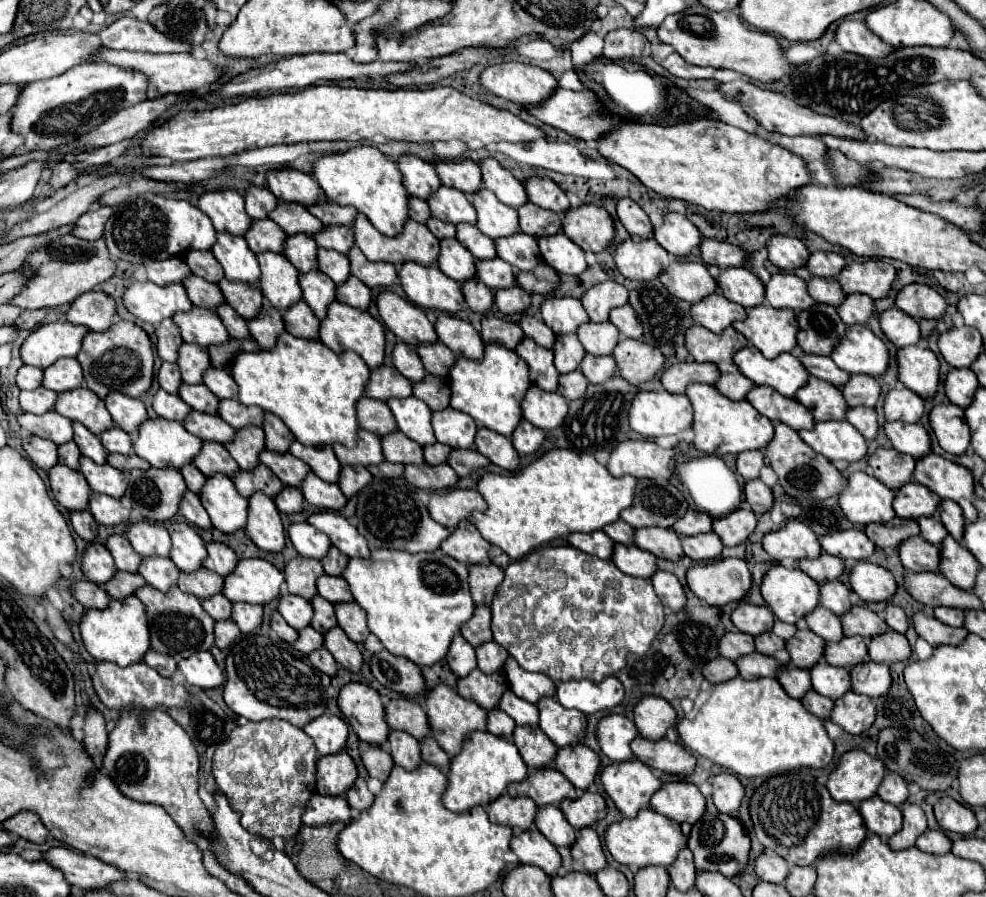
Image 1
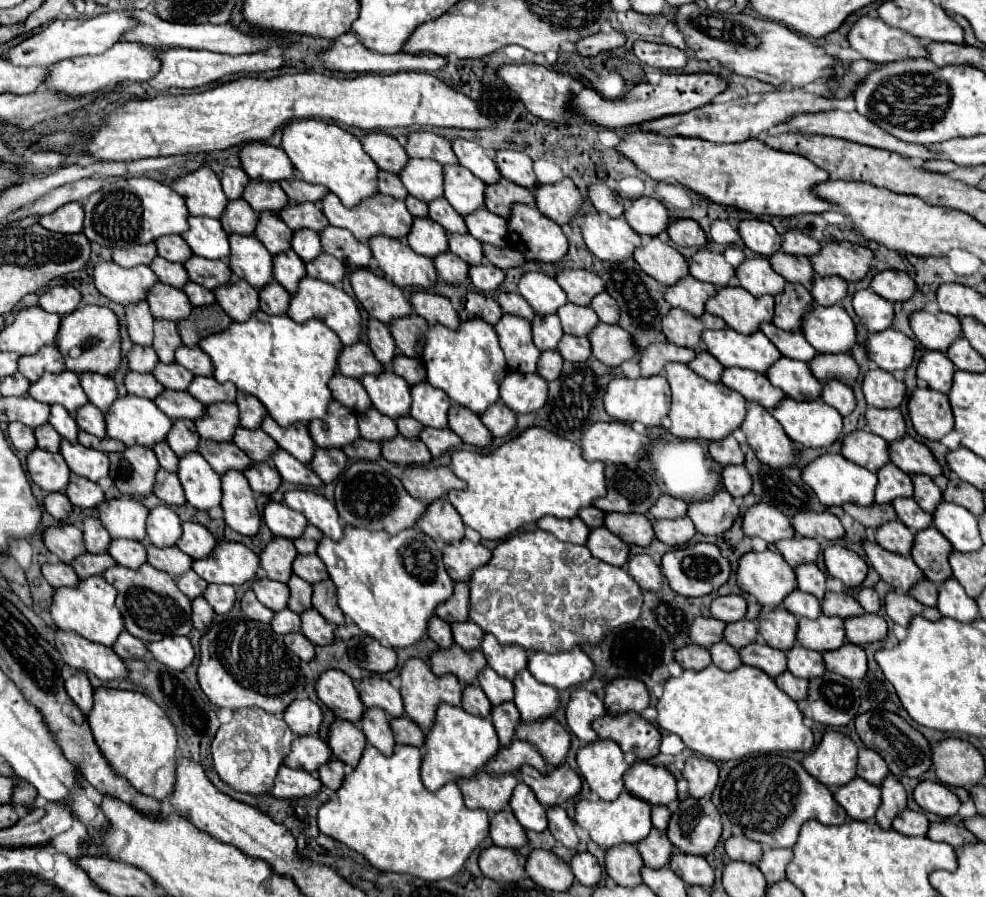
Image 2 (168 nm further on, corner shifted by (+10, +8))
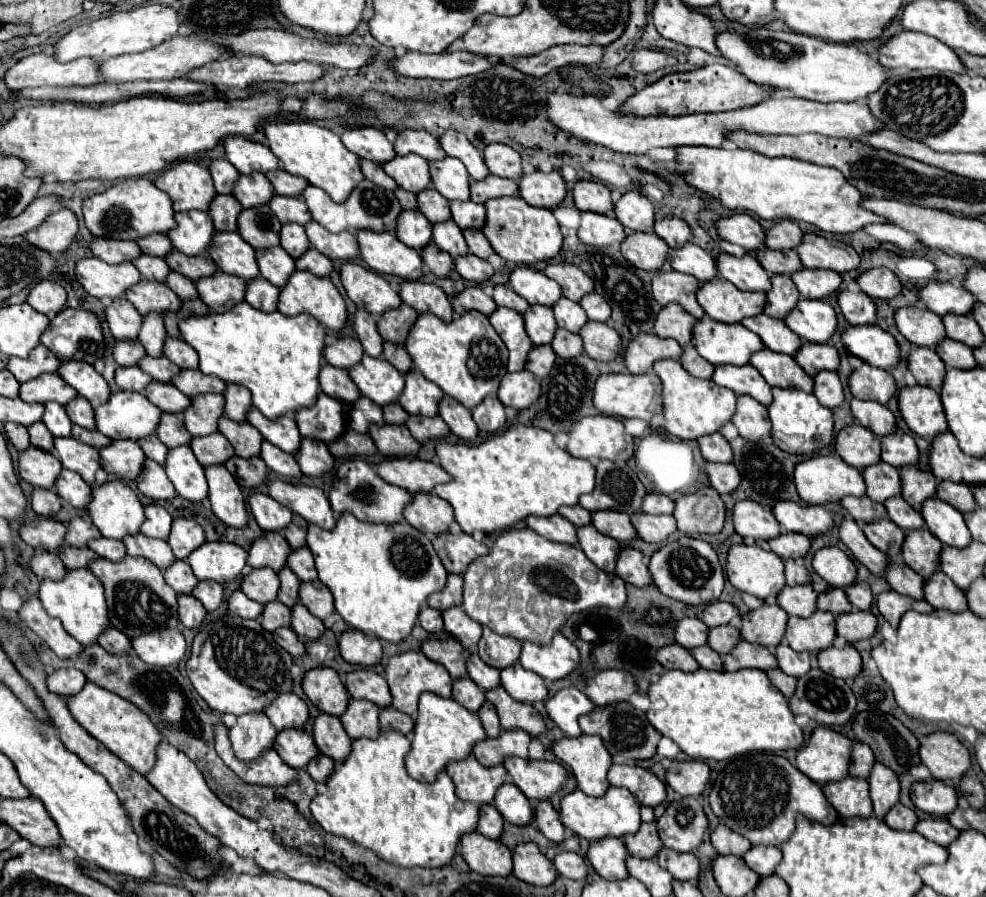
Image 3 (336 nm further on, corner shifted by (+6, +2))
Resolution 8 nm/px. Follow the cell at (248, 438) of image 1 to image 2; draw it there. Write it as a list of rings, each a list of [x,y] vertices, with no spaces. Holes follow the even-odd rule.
[[[219,401],[219,403],[207,405],[205,415],[195,419],[197,433],[201,437],[213,439],[213,441],[231,441],[235,429],[239,427],[237,413],[239,413],[239,409],[235,403]]]

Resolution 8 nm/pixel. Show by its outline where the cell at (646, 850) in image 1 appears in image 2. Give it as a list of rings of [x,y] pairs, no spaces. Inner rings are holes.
[[[623,791],[615,801],[579,799],[575,803],[575,823],[581,825],[589,833],[589,837],[601,847],[613,847],[621,843],[637,845],[637,841],[641,841],[653,827],[649,803],[633,797],[629,791]]]

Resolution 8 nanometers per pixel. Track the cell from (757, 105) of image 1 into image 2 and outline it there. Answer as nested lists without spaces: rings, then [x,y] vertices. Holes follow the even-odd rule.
[[[825,111],[825,113],[809,113],[809,115],[801,115],[801,117],[793,117],[793,121],[787,123],[787,127],[791,131],[801,131],[801,133],[817,133],[817,135],[835,135],[839,139],[847,139],[847,141],[855,141],[855,143],[863,143],[869,147],[879,147],[879,149],[887,149],[887,151],[897,151],[901,155],[907,157],[917,157],[923,161],[931,161],[931,159],[939,159],[937,153],[933,153],[929,147],[925,145],[915,145],[915,143],[905,143],[897,137],[893,137],[891,133],[885,133],[879,125],[875,125],[873,121],[869,121],[867,117],[861,117],[857,111],[845,113],[845,111]]]

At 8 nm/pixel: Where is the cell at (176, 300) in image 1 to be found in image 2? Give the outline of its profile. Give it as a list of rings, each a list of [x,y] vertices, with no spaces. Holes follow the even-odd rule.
[[[111,261],[97,263],[93,279],[101,295],[121,305],[143,301],[147,289],[151,289],[153,283],[157,281],[155,273],[147,265],[135,265],[131,269],[123,269]]]

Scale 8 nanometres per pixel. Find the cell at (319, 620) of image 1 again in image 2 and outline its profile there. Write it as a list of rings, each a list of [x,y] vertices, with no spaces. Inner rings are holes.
[[[291,575],[287,585],[291,589],[291,597],[289,597],[287,607],[295,613],[301,613],[301,609],[309,609],[311,607],[311,593],[313,593],[311,585],[297,575]]]

